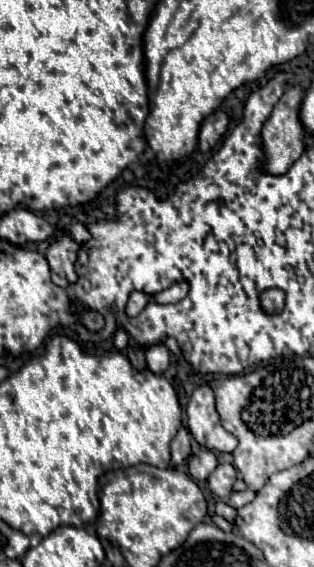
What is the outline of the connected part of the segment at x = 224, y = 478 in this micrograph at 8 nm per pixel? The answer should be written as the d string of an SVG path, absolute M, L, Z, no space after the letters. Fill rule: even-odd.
M221 463L211 475L209 475L209 489L213 495L217 497L229 497L231 495L231 487L237 479L237 471L231 463Z

